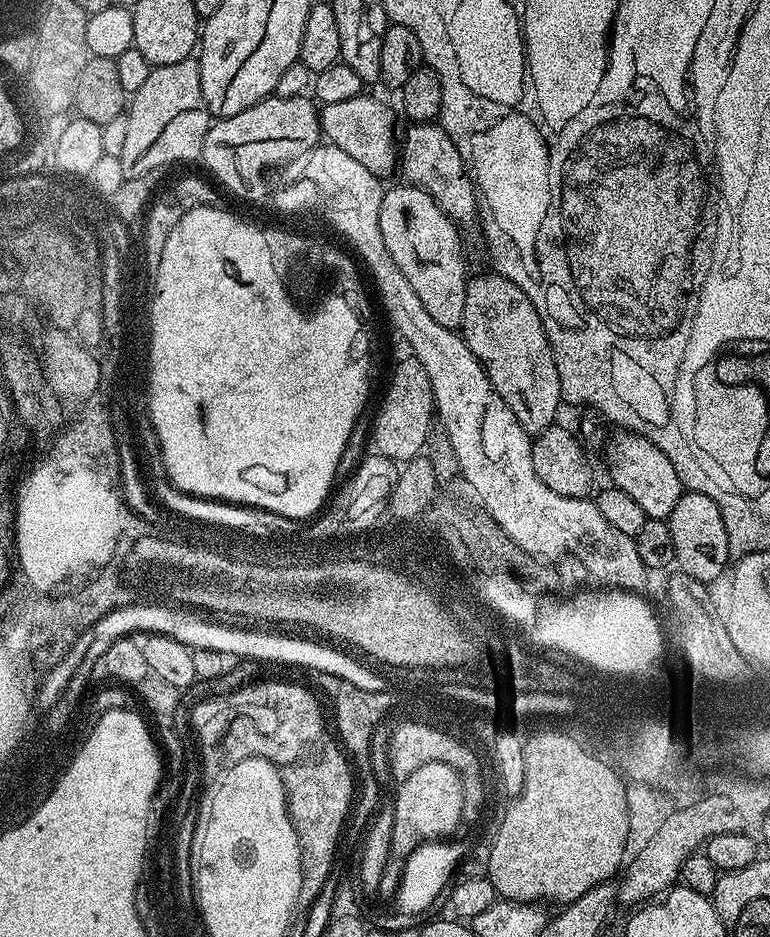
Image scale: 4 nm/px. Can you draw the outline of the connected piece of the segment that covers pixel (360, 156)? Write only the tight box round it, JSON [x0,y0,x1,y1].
[319,94,398,177]

